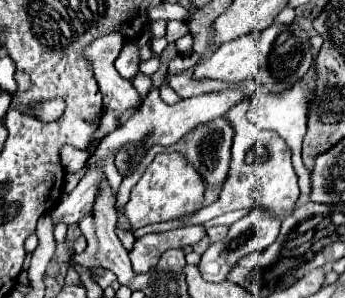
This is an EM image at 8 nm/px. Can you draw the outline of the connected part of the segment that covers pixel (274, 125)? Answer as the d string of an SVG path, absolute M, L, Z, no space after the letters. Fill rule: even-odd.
M307 81L305 85L295 85L293 89L289 89L287 93L255 93L251 97L251 107L249 107L249 119L261 127L267 127L267 129L275 129L289 145L291 153L293 153L293 167L295 167L295 173L299 177L299 187L301 187L301 193L303 197L309 195L309 171L305 169L303 165L303 159L301 159L301 141L303 141L303 135L305 135L305 125L307 125L307 97L311 97L311 91L313 91L315 85L311 85L311 81Z

